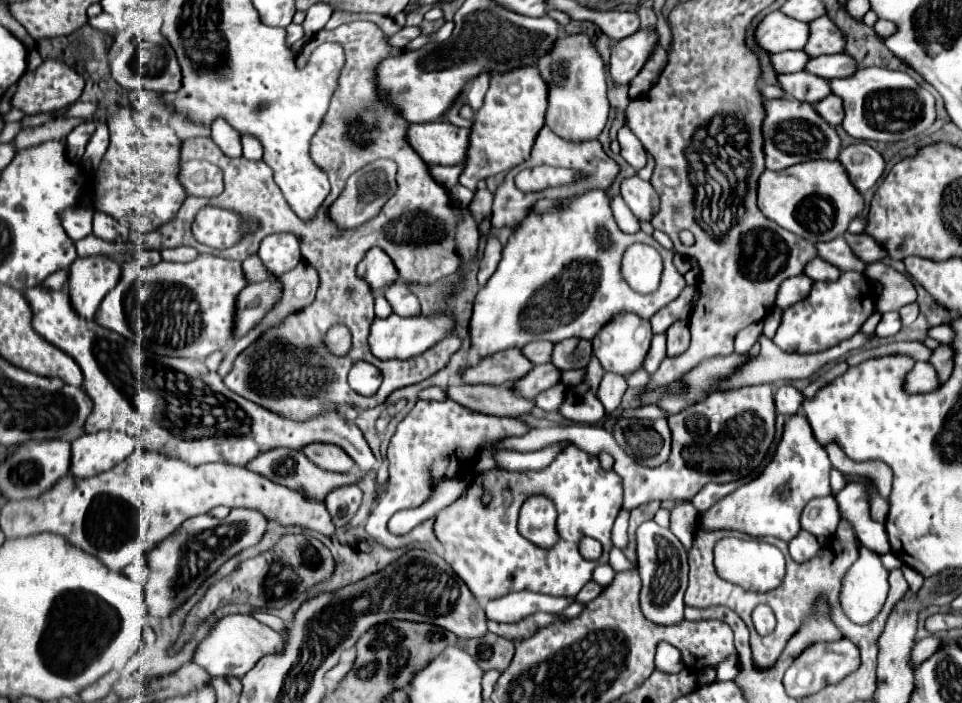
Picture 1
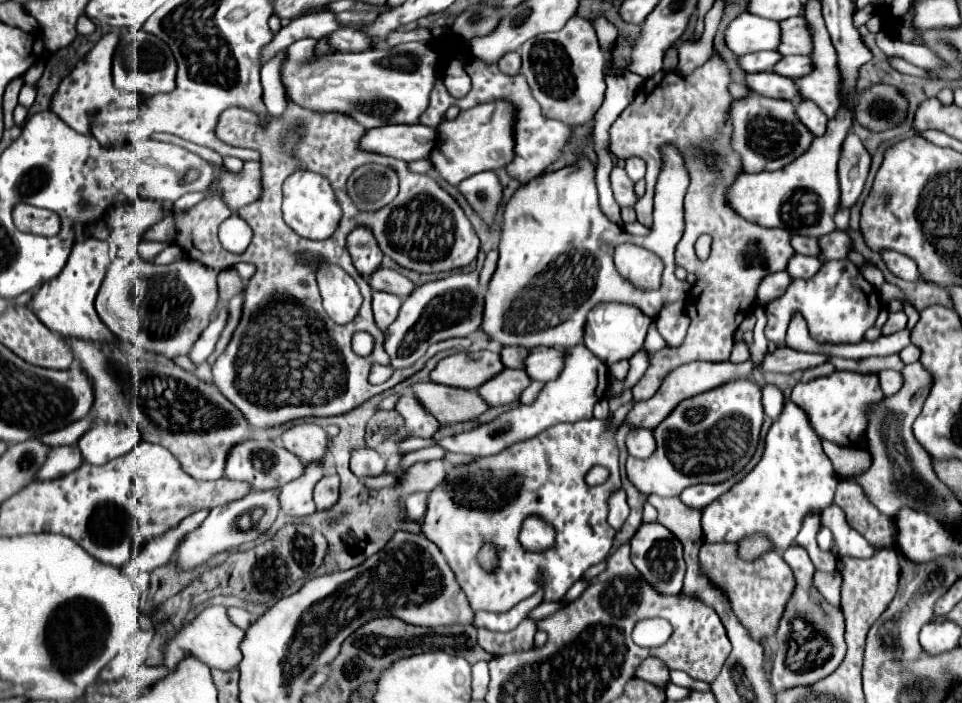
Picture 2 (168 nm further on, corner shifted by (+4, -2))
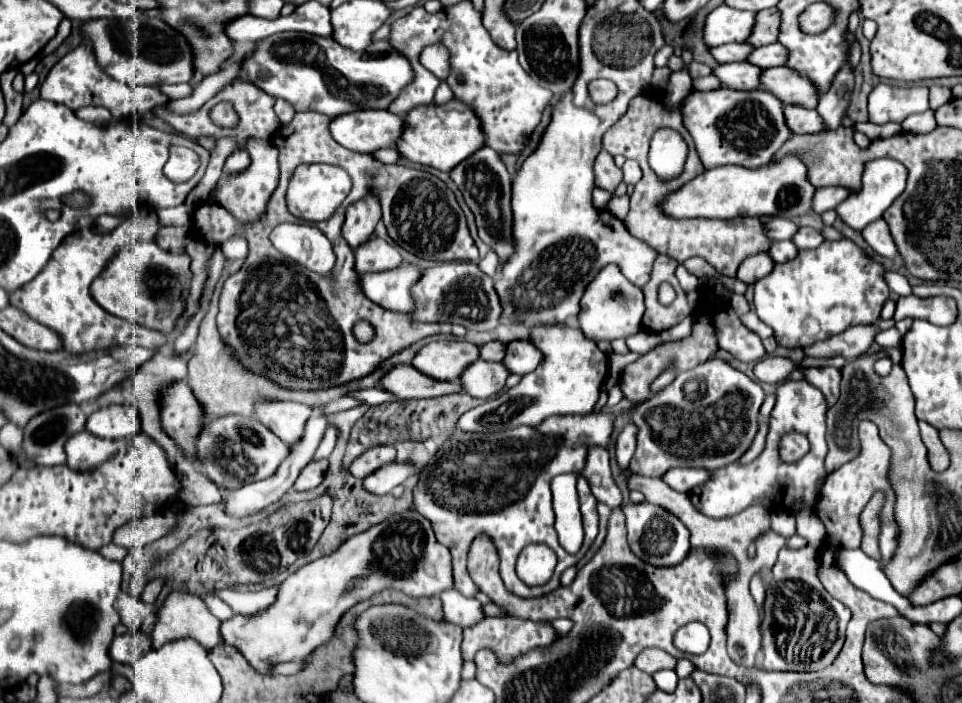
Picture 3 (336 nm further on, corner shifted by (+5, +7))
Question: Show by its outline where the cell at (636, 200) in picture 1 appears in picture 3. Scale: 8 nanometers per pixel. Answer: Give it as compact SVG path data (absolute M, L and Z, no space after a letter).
M607 150L599 152L595 166L593 166L593 172L595 172L595 186L599 186L607 192L615 192L617 184L623 180L621 170L615 166L613 156Z

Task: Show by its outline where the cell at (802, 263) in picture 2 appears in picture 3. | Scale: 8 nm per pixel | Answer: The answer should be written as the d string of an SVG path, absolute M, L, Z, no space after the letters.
M787 240L787 242L773 242L771 250L767 250L767 254L775 262L787 262L787 260L797 256L797 248L795 248L795 244L791 240Z

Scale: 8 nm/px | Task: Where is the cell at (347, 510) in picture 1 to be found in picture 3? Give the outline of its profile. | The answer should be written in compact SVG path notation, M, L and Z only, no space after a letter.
M311 460L299 474L299 478L295 480L293 488L295 490L311 490L315 486L321 484L323 474L327 470L327 460Z

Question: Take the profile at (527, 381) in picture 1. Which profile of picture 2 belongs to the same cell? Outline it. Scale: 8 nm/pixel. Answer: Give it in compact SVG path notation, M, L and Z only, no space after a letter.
M504 369L494 379L478 387L478 393L488 405L514 405L522 391L532 383L524 369Z

